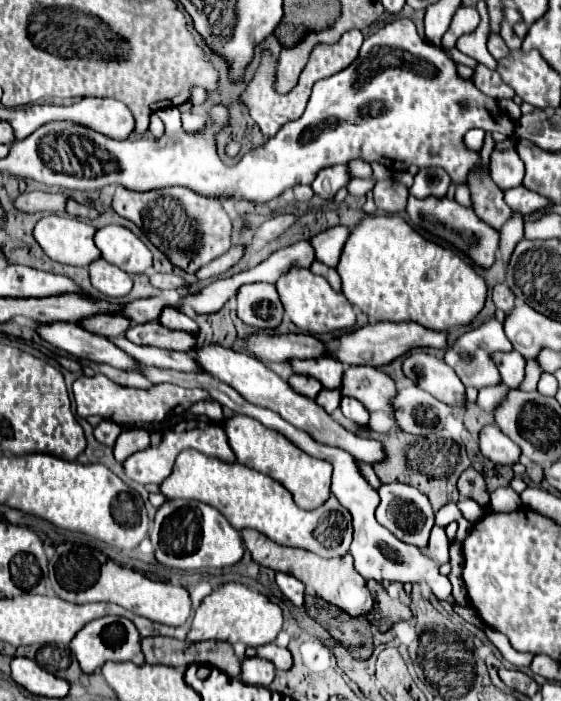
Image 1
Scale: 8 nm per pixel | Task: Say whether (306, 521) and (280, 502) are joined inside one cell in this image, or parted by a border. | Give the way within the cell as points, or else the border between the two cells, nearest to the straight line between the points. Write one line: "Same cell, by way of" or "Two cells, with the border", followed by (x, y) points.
Same cell, by way of (304, 525)

